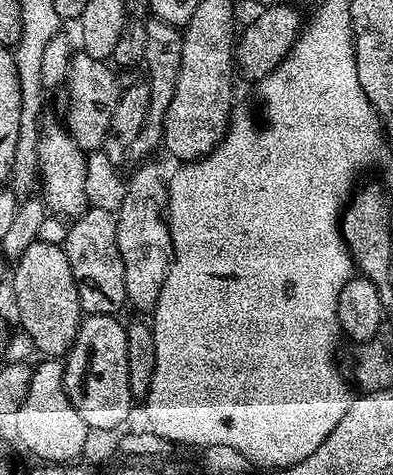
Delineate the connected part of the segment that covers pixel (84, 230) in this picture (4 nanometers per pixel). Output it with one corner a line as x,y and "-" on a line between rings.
90,206
77,215
69,223
66,231
64,249
71,264
75,277
76,289
79,292
80,304
86,314
121,315
122,305
127,305
128,299
124,288
124,260
120,260
120,244
116,244
116,214
105,211
104,208

